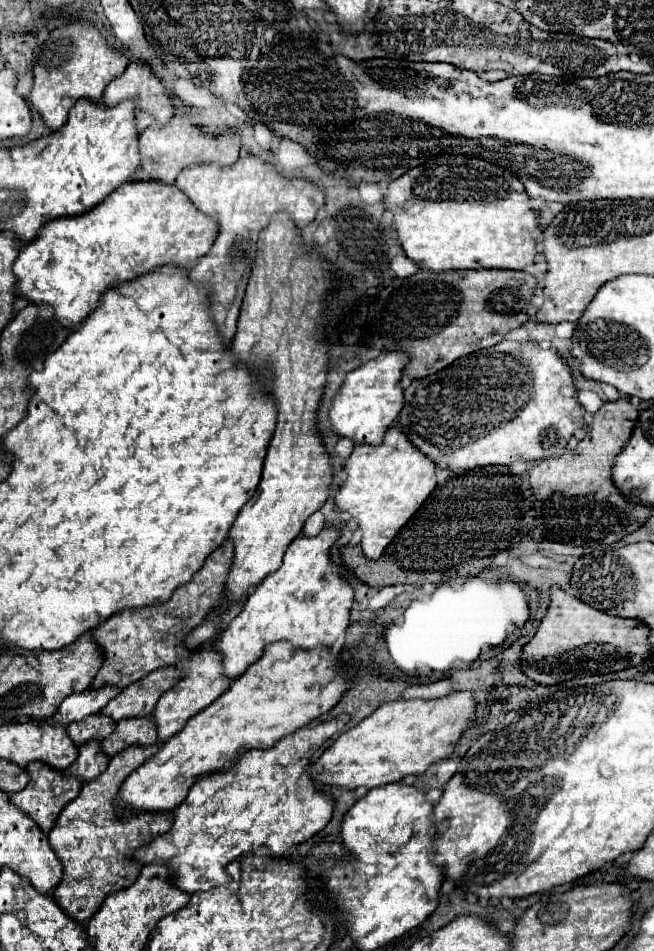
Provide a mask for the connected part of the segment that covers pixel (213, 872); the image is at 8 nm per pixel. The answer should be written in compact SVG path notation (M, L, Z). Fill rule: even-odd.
M342 714L328 722L300 728L284 736L282 740L278 740L272 748L248 750L234 768L204 776L190 788L188 798L174 810L176 818L172 828L164 832L162 836L156 836L150 844L136 850L134 858L142 864L148 864L148 862L170 864L170 868L174 868L174 874L176 874L174 884L180 890L194 894L198 890L210 890L218 884L224 884L226 866L234 862L238 856L246 854L248 850L258 850L260 846L266 846L272 850L274 856L282 856L288 848L312 838L330 822L334 812L334 800L328 792L322 792L314 788L314 784L310 784L310 780L306 778L306 766L310 764L312 754L326 740L330 740L338 730L342 730L342 726L348 724L348 720L350 716Z

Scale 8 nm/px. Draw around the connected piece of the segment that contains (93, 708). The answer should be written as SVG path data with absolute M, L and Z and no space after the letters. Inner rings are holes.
M92 688L92 690L84 690L80 694L68 696L62 702L62 706L58 708L58 712L54 716L50 716L48 720L68 726L70 722L82 720L94 712L100 712L108 704L110 698L118 696L120 690L122 688Z

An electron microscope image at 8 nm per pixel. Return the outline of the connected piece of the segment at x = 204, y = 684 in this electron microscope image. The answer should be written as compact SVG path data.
M210 648L202 650L202 652L196 652L190 660L178 662L178 668L186 672L186 678L182 678L174 688L170 688L168 692L162 694L162 698L158 700L158 704L154 708L154 714L152 714L156 724L158 724L158 742L164 742L164 740L172 738L174 734L178 734L178 730L182 730L184 724L194 714L198 714L206 706L210 706L232 684L232 680L226 680L222 676L222 656L218 656L218 652L214 652Z

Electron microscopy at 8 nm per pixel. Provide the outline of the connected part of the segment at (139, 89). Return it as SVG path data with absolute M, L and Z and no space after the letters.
M144 60L130 62L126 72L122 76L114 78L106 86L104 96L102 96L102 104L114 106L122 100L132 100L136 104L136 128L138 128L138 132L142 132L150 124L166 124L174 116L174 104L170 100L170 92L164 88L162 80L158 76L154 76L154 72L150 70L150 66Z

